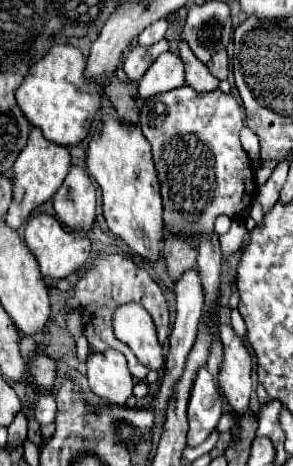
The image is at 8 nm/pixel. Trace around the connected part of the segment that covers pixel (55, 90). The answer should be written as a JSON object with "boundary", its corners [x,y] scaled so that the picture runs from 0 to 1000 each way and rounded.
{"boundary":[[[184,97],[137,131],[123,131],[55,195],[55,221],[82,238],[102,268],[137,273],[150,294],[198,311],[266,311],[307,281],[341,234],[348,187],[287,170],[294,122],[246,97]]]}

